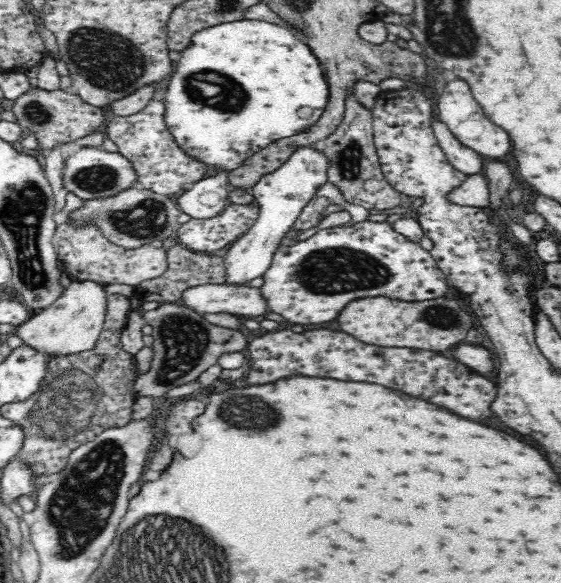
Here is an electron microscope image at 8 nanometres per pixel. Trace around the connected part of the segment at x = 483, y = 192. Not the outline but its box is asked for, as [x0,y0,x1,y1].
[448,173,490,207]

